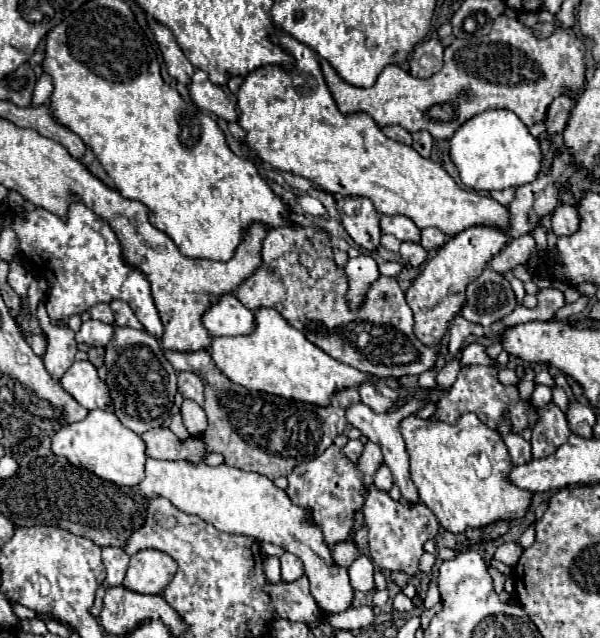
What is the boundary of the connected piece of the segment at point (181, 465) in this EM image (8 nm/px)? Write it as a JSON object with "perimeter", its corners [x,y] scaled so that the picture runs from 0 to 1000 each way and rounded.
{"perimeter":[[[248,718],[242,727],[242,749],[232,768],[245,777],[272,777],[288,787],[302,803],[325,806],[342,818],[355,821],[362,831],[378,837],[418,840],[428,850],[452,850],[472,862],[502,875],[508,887],[508,903],[518,915],[518,931],[538,959],[575,959],[588,947],[588,918],[582,912],[582,897],[562,887],[552,875],[552,856],[538,846],[538,834],[525,818],[515,815],[518,799],[488,790],[475,768],[462,765],[445,746],[408,740],[398,734],[345,730],[342,724],[322,730],[315,724],[282,724]]]}

